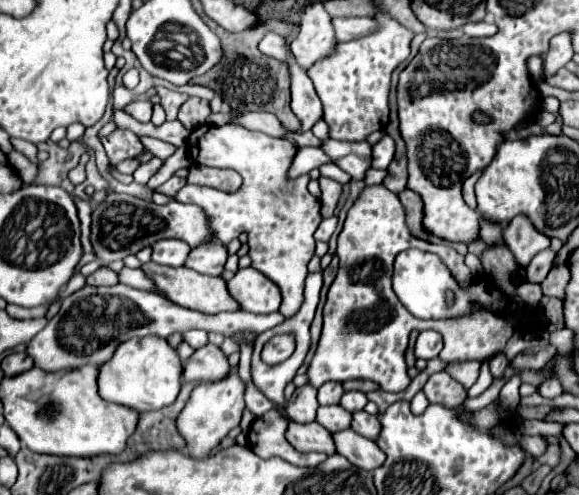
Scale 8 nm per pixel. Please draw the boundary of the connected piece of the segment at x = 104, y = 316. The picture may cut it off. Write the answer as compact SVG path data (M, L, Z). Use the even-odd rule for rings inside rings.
M85 285L81 291L69 295L59 313L47 323L47 327L37 333L29 343L27 343L27 353L35 359L35 365L43 371L59 371L59 369L75 369L81 365L99 365L107 361L117 343L131 339L131 337L145 337L149 333L157 333L159 337L167 339L173 333L185 333L191 329L201 329L205 333L221 333L223 337L235 341L239 345L241 353L241 377L247 381L247 391L245 391L245 403L247 409L253 413L253 417L261 417L265 411L273 407L273 403L257 391L257 387L249 377L249 363L251 363L251 353L249 349L249 339L239 337L239 335L261 335L267 329L273 329L285 321L285 317L279 311L269 313L269 315L253 315L247 311L229 311L229 313L217 313L217 315L205 315L199 311L185 309L181 305L171 303L169 299L151 293L151 291L141 291L133 289L127 285L113 285L113 287L103 287L97 289Z

